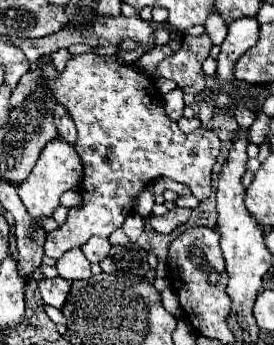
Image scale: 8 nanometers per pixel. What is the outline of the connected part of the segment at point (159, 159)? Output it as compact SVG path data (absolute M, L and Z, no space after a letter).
M184 36L182 46L172 56L164 58L154 76L146 74L134 64L122 64L116 56L78 54L66 64L66 70L48 84L52 98L70 114L78 140L74 144L84 166L82 180L82 206L68 212L68 222L58 230L48 232L44 254L60 258L72 248L84 246L92 236L104 240L118 230L134 210L134 198L156 178L172 178L190 186L192 194L202 200L210 196L212 166L220 154L220 140L208 128L198 128L184 134L176 122L172 122L162 108L162 96L154 88L154 80L174 80L180 90L193 95L200 94L206 86L202 74L202 62L208 58L212 40L202 36Z

